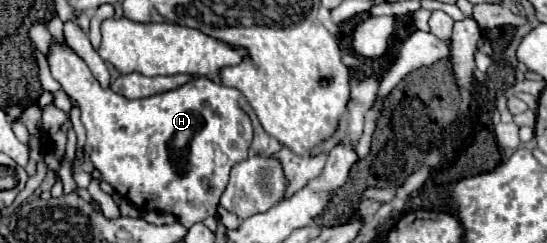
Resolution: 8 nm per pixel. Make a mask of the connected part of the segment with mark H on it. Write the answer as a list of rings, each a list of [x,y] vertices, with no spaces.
[[[52,41],[48,63],[52,77],[80,105],[82,123],[88,137],[84,151],[88,153],[94,167],[102,173],[104,181],[108,181],[140,211],[172,213],[184,227],[190,227],[208,215],[216,215],[216,207],[228,183],[230,169],[248,157],[252,143],[252,123],[238,105],[242,95],[238,89],[224,87],[206,77],[192,77],[186,85],[168,93],[132,101],[114,93],[112,89],[102,89],[84,59],[80,59],[78,53],[66,43]]]

